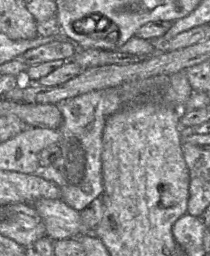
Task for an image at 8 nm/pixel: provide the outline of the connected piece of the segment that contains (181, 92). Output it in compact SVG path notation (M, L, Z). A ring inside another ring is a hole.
M185 71L171 75L159 75L125 83L118 87L91 91L55 104L62 114L63 122L57 129L61 135L58 142L60 155L47 167L39 166L33 175L52 181L60 187L61 200L77 211L89 206L104 191L102 176L103 130L107 118L125 105L158 100L173 107L180 116L187 111L183 104L189 98L192 87Z

